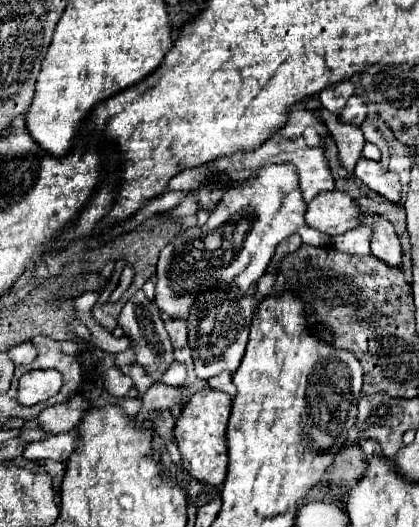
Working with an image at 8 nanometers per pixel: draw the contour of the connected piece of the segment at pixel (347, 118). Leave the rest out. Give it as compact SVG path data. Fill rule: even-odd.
M352 96L346 102L346 106L342 108L342 112L338 114L338 122L340 124L356 124L356 126L360 126L364 122L364 118L366 118L366 112L368 112L366 104L358 96Z

